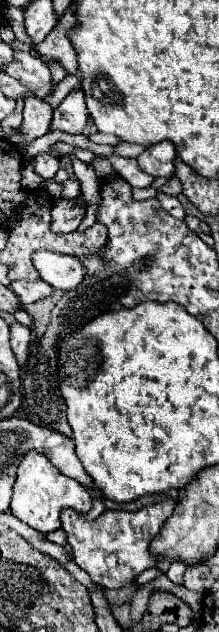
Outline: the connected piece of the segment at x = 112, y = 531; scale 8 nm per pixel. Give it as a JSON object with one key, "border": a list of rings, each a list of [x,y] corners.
{"border":[[[163,500],[143,506],[137,512],[105,510],[97,520],[89,522],[79,512],[67,508],[61,512],[61,528],[67,532],[75,562],[93,578],[93,582],[107,590],[119,590],[135,582],[135,578],[143,570],[157,566],[157,556],[151,554],[149,546],[153,538],[159,536],[163,524],[171,518],[173,510],[175,504],[171,500]]]}

